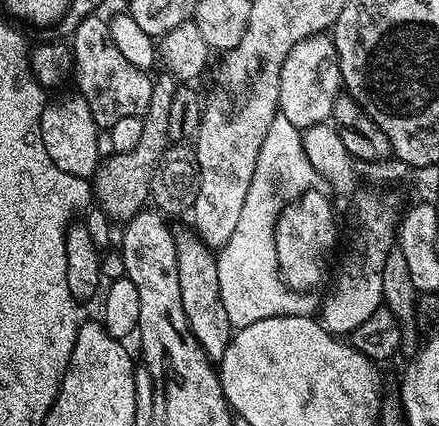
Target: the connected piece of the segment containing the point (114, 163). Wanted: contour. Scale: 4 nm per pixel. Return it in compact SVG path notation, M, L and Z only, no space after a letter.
M161 70L158 76L152 77L151 102L143 117L143 138L139 138L135 150L113 152L100 161L97 172L91 179L91 192L96 203L113 222L128 222L135 214L146 207L149 197L152 175L161 155L170 147L171 137L171 102L179 81L167 70Z

